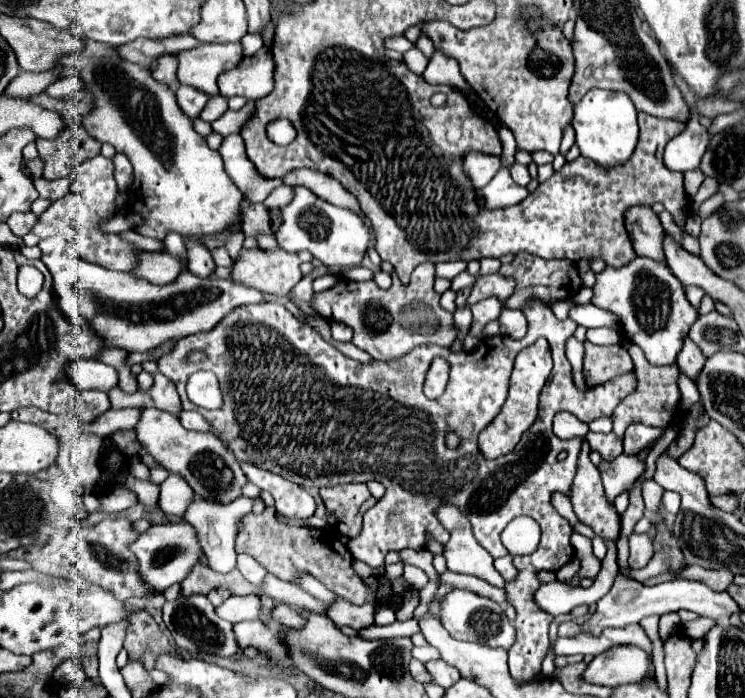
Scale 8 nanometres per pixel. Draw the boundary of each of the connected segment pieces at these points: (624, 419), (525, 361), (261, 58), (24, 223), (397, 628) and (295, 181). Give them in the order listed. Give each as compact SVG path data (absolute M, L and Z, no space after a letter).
M624 340L624 346L628 348L632 360L634 360L634 372L638 374L638 388L632 396L628 396L614 412L612 420L614 420L614 434L618 438L622 438L626 426L630 422L644 422L648 426L656 426L656 428L666 428L672 420L672 414L676 410L676 404L680 400L680 390L676 386L676 378L678 378L678 366L650 366L646 362L646 356L642 354L640 346L634 346L630 340Z
M543 337L516 356L516 364L512 370L510 390L508 390L508 398L504 402L504 408L498 412L496 420L492 420L492 424L488 424L488 428L484 428L484 432L480 432L480 436L478 436L478 448L484 454L484 458L496 460L498 456L512 452L512 448L518 444L522 434L534 424L536 412L538 412L538 396L540 396L540 390L550 375L552 367L550 345Z
M268 48L258 50L254 56L246 56L236 68L224 72L218 78L218 88L222 96L244 96L244 98L264 98L274 88L276 64Z
M24 212L24 214L12 214L6 224L10 226L10 230L12 230L16 236L24 236L24 234L28 234L28 232L32 230L34 222L36 222L36 214Z
M412 618L412 620L406 620L406 622L394 622L394 624L390 624L390 626L372 626L372 628L368 628L368 630L362 630L360 632L360 638L366 638L366 640L376 640L376 638L382 638L382 640L386 640L386 638L400 638L400 636L412 636L412 634L416 634L416 632L420 632L420 628L418 628L418 622Z
M300 168L300 170L292 170L290 174L284 176L284 184L292 184L292 186L304 186L308 190L312 190L316 196L320 196L322 200L328 200L336 206L342 206L342 208L348 208L348 210L354 210L362 220L364 224L368 224L368 230L372 234L372 246L374 246L374 230L372 230L372 222L360 212L360 204L356 204L356 196L352 196L338 180L334 180L332 176L328 174L322 174L322 172L316 172L316 170L306 170L306 168Z

